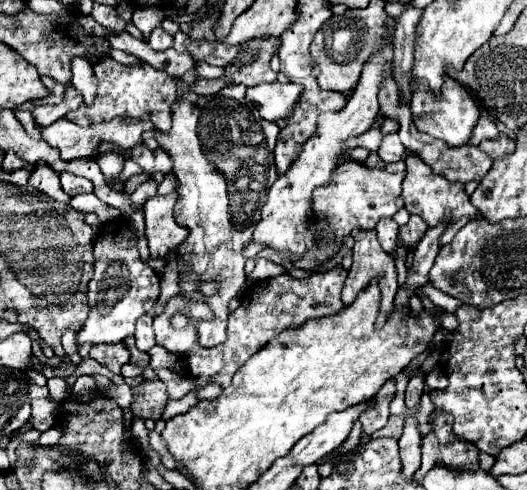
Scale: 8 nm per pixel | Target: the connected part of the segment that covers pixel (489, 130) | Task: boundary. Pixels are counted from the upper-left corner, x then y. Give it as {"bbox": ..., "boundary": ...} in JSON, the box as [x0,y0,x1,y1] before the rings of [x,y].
{"bbox":[467,116,497,146],"boundary":[[[481,116],[481,118],[479,118],[479,124],[475,126],[475,132],[471,134],[471,140],[469,140],[467,144],[479,146],[481,140],[485,140],[485,138],[495,138],[495,136],[497,136],[497,126],[495,126],[495,122],[491,122],[489,118]]]}

